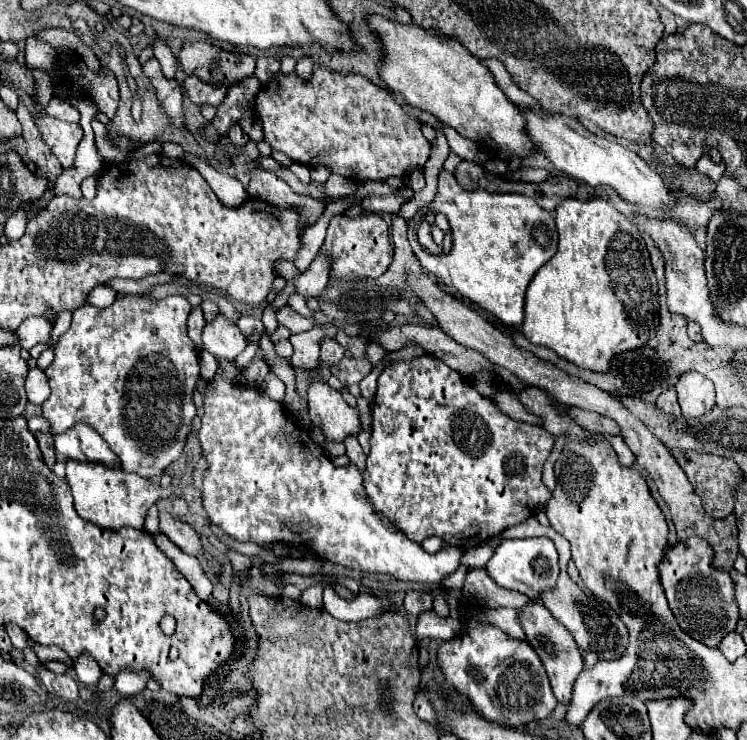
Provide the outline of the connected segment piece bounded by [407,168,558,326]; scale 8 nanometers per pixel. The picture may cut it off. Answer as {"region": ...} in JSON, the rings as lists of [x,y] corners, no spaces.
{"region":[[[444,168],[440,170],[438,192],[430,204],[430,210],[442,212],[448,218],[454,242],[448,254],[430,254],[422,248],[415,227],[423,221],[423,214],[417,214],[411,220],[414,229],[410,227],[407,236],[422,268],[446,286],[456,288],[470,302],[494,314],[500,322],[508,326],[522,326],[526,288],[538,268],[544,266],[544,262],[558,250],[554,216],[524,194],[468,192],[458,184],[456,176]]]}

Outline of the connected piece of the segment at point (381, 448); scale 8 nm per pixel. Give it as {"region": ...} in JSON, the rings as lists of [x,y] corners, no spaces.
{"region":[[[434,356],[392,362],[384,368],[378,376],[372,418],[370,454],[364,474],[366,494],[372,506],[414,542],[438,536],[460,550],[474,548],[522,524],[540,506],[546,506],[552,496],[542,482],[542,470],[553,449],[554,437],[542,426],[510,420],[496,410],[490,398],[478,394],[472,384]]]}

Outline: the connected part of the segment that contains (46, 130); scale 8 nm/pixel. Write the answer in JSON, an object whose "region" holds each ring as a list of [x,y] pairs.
{"region":[[[48,114],[34,118],[42,142],[52,150],[52,154],[60,160],[62,168],[72,168],[76,158],[76,148],[84,136],[80,124],[68,124]]]}

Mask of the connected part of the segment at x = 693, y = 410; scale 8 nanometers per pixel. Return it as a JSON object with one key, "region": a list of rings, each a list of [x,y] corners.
{"region":[[[684,372],[676,382],[676,392],[684,416],[702,416],[716,404],[714,384],[698,372]]]}

